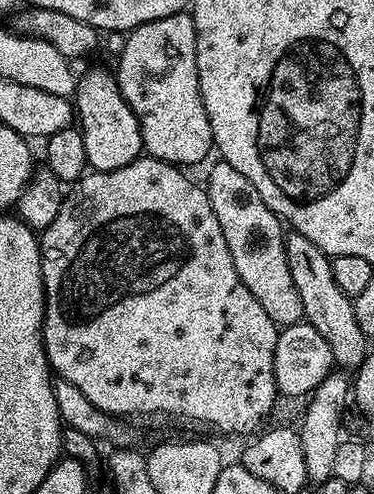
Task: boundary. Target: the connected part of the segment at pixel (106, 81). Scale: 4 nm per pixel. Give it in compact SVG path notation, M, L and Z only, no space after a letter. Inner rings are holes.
M90 68L79 75L72 97L76 105L76 124L84 138L87 165L95 172L120 170L143 155L140 122L118 89L115 73L106 68Z

